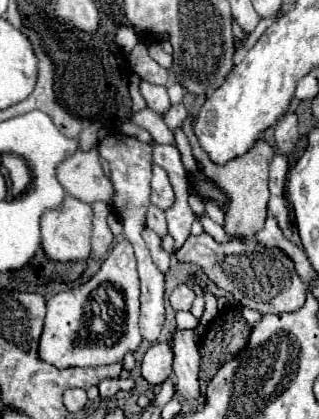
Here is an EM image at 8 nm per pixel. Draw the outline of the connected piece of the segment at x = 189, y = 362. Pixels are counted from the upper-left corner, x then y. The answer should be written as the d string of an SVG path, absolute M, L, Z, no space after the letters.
M175 329L173 331L173 383L177 393L185 399L199 397L199 349L195 329Z

